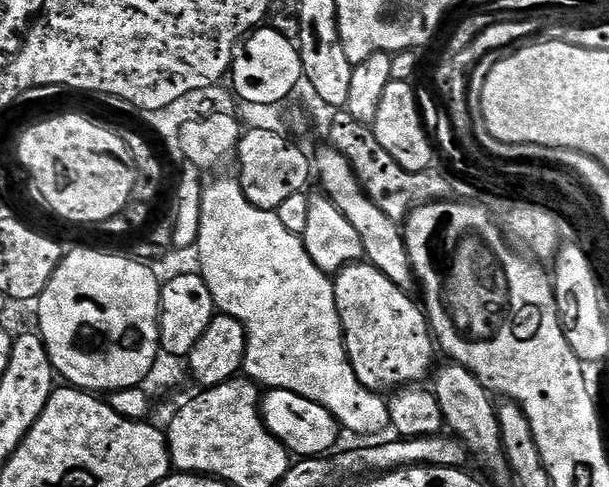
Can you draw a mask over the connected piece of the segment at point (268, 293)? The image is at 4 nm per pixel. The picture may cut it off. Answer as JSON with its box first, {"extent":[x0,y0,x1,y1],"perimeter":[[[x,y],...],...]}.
{"extent":[198,176,391,438],"perimeter":[[[223,176],[204,187],[198,252],[198,271],[209,286],[209,294],[213,294],[216,309],[222,315],[240,320],[247,331],[247,353],[243,359],[246,379],[264,389],[289,390],[301,394],[301,398],[309,398],[309,402],[317,402],[317,406],[325,406],[339,425],[359,436],[375,438],[378,432],[391,428],[387,400],[361,386],[347,361],[332,277],[317,270],[313,258],[303,249],[302,239],[281,226],[278,214],[255,208],[247,201],[238,179]]]}

